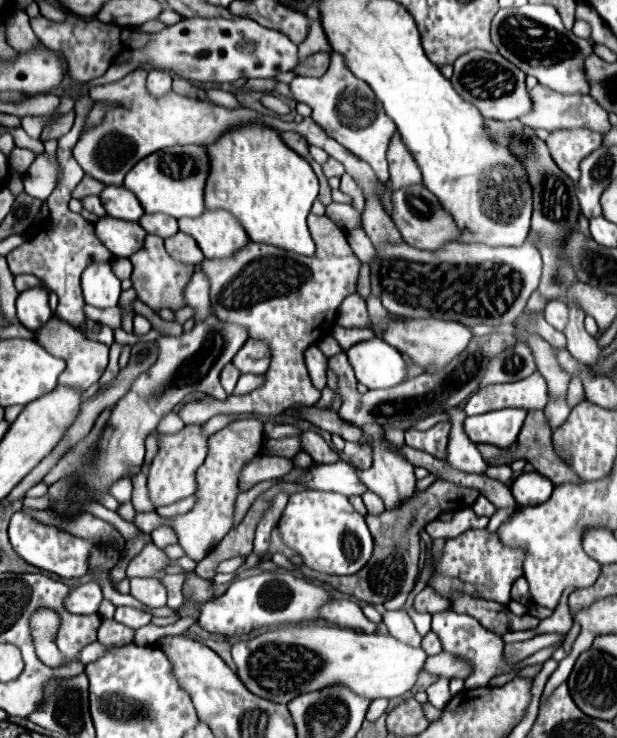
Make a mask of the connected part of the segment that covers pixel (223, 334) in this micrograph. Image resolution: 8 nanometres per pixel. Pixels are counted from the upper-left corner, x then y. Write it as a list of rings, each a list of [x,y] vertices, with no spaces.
[[[208,317],[204,323],[194,325],[192,331],[182,333],[180,337],[160,337],[156,339],[158,363],[148,371],[140,373],[132,383],[130,391],[112,407],[112,415],[106,427],[100,433],[96,445],[90,447],[86,463],[80,471],[56,481],[48,487],[48,497],[52,505],[48,507],[64,519],[72,519],[82,511],[82,501],[98,501],[90,489],[96,489],[104,495],[110,493],[110,487],[126,477],[132,467],[142,467],[144,461],[144,441],[150,433],[158,429],[158,423],[168,415],[186,395],[198,391],[216,393],[216,397],[226,399],[226,391],[220,385],[220,371],[232,361],[232,357],[246,343],[248,333],[240,325],[222,323],[218,317]]]

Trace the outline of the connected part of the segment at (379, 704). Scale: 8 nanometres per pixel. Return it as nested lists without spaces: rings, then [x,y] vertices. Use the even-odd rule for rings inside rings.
[[[379,698],[372,701],[368,711],[366,713],[366,719],[368,721],[375,721],[387,711],[388,700],[385,698]]]

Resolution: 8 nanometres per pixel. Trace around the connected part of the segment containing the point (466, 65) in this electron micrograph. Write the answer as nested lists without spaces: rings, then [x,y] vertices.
[[[468,51],[454,63],[454,75],[452,75],[452,85],[456,93],[476,105],[476,109],[490,119],[500,119],[500,121],[510,121],[518,119],[524,113],[532,111],[532,99],[526,89],[524,81],[524,71],[516,69],[508,59],[504,59],[500,53],[486,53],[486,51]]]

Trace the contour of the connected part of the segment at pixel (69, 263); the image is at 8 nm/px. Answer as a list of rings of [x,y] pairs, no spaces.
[[[134,51],[132,59],[124,61],[124,63],[118,63],[118,65],[112,65],[102,77],[98,79],[92,79],[88,85],[82,87],[80,95],[78,95],[78,101],[76,101],[76,121],[74,121],[74,127],[58,139],[58,161],[60,161],[60,167],[62,167],[62,177],[60,177],[60,183],[56,187],[56,191],[48,197],[48,207],[50,207],[50,223],[44,225],[44,229],[30,241],[22,243],[20,247],[16,247],[14,251],[8,253],[8,265],[10,265],[10,271],[14,275],[22,275],[22,273],[32,273],[36,277],[40,277],[44,281],[44,285],[50,289],[50,291],[56,291],[58,293],[58,309],[56,309],[56,317],[70,323],[72,327],[80,329],[84,335],[88,335],[90,339],[106,339],[108,345],[110,345],[110,339],[114,339],[114,333],[108,325],[100,325],[100,323],[94,323],[94,321],[88,321],[84,317],[84,311],[82,311],[82,287],[80,287],[80,275],[82,271],[94,263],[102,263],[102,261],[110,261],[112,259],[112,253],[106,249],[104,243],[100,243],[100,239],[96,237],[94,233],[94,225],[88,223],[80,213],[72,213],[68,209],[68,201],[72,199],[72,189],[82,181],[84,177],[84,171],[80,169],[80,165],[76,163],[76,159],[72,157],[72,147],[76,145],[78,137],[80,137],[80,131],[84,127],[84,119],[92,107],[92,101],[88,101],[84,95],[90,87],[94,85],[104,85],[104,83],[112,83],[112,81],[118,81],[122,79],[126,73],[134,71],[138,65],[144,65],[144,55]]]

